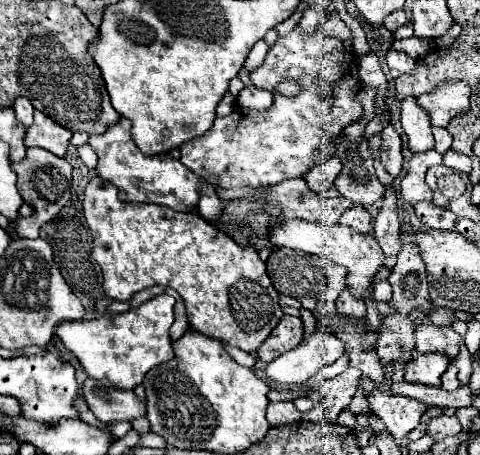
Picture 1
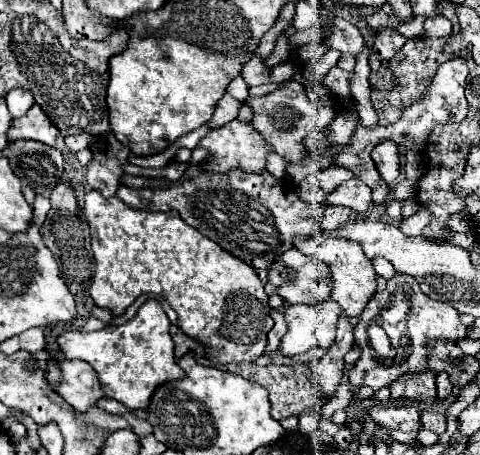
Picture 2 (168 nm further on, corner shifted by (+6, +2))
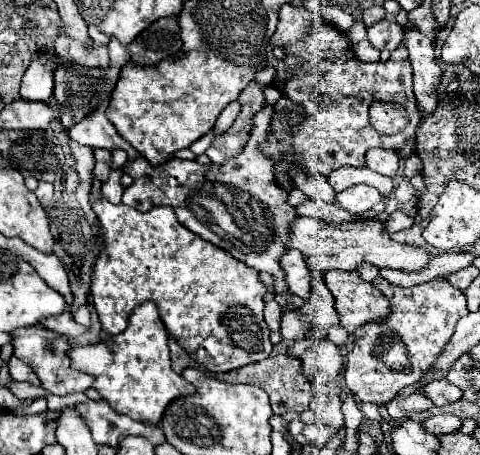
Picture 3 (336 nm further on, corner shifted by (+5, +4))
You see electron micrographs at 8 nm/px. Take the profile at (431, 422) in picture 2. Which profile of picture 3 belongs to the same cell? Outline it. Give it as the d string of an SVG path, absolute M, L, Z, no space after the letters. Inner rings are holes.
M435 414L435 416L429 416L425 422L423 422L425 430L439 436L439 434L451 434L451 432L457 432L459 426L461 426L461 420L455 416L455 414Z

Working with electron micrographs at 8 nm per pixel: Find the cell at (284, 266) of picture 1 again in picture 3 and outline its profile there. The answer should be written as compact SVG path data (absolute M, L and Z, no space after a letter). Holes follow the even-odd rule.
M287 250L281 258L281 268L285 272L289 292L307 302L311 298L311 270L305 256L299 250Z

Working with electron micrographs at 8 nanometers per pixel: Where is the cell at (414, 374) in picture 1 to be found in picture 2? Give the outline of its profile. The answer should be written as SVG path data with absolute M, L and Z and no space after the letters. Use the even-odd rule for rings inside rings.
M426 370L422 374L412 374L404 378L404 382L394 382L390 388L390 398L408 398L424 404L432 404L436 400L436 384L434 384L436 374Z

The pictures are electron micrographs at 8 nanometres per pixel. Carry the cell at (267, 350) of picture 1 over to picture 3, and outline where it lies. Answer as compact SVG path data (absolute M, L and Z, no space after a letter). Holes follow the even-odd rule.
M273 300L265 304L265 322L271 330L271 344L281 342L281 332L279 332L279 320L281 320L281 306Z

